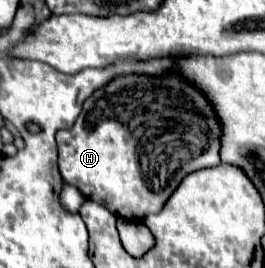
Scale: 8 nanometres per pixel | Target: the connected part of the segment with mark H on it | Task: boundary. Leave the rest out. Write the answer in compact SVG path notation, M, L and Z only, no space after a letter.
M174 72L162 76L124 74L112 78L106 86L94 90L94 94L84 100L82 112L70 130L56 132L58 166L62 178L76 186L88 200L96 200L124 220L142 222L148 214L162 210L166 198L184 176L198 168L220 164L220 138L222 124L214 116L208 98L202 90L196 90L192 82L186 82Z

